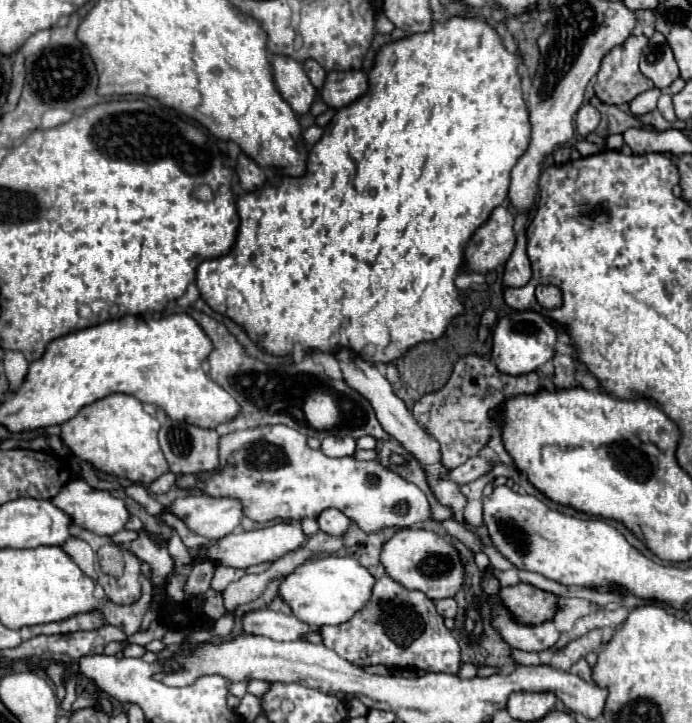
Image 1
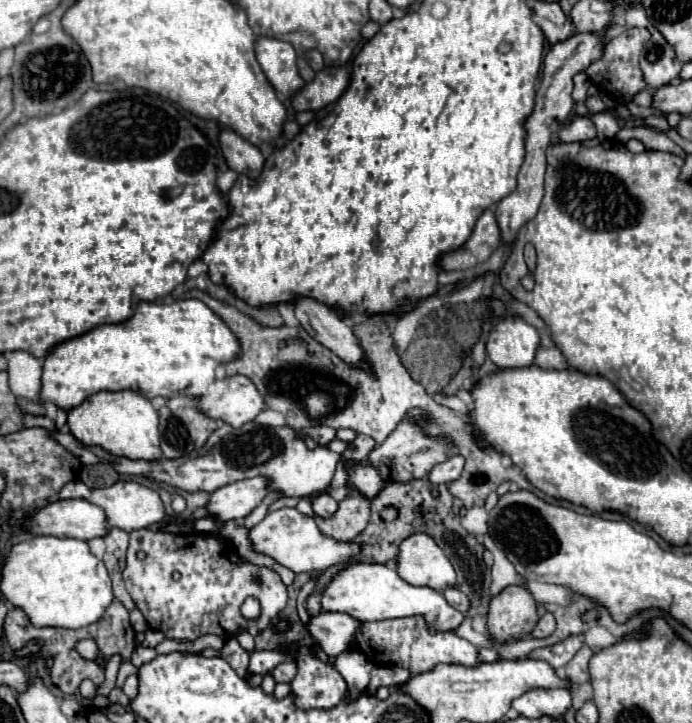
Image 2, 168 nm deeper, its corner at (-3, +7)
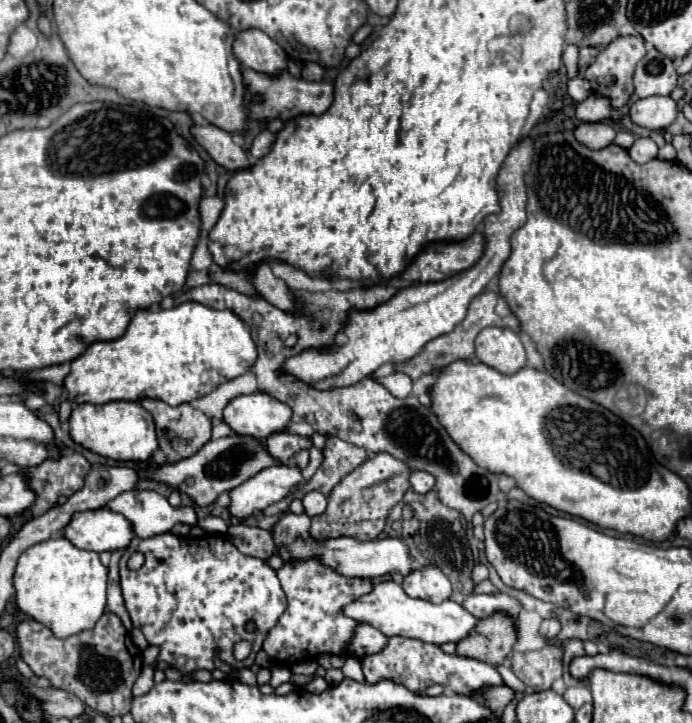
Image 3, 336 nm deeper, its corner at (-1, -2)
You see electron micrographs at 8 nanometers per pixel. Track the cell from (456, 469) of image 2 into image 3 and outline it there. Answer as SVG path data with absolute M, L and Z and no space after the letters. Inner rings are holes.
M419 470L411 472L411 480L409 482L411 482L411 490L417 492L417 494L427 494L429 490L435 488L435 478L431 474L419 472Z

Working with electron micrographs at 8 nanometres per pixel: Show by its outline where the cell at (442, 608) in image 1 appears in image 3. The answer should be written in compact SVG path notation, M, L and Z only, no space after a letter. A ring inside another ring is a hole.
M503 592L501 594L473 594L463 602L463 606L479 620L493 616L495 612L503 612L517 622L519 612L521 612L521 602Z

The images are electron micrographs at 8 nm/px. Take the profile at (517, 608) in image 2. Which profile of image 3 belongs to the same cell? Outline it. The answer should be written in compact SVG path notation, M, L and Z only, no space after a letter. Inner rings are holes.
M497 612L485 620L481 620L467 638L457 642L457 656L475 658L487 664L501 664L513 650L517 642L517 624Z

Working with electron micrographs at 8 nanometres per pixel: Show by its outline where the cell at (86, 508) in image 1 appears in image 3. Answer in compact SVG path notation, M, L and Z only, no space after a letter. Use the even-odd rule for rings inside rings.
M131 490L111 500L109 510L123 514L139 538L171 532L175 524L197 526L195 506L171 506L169 500L153 490Z

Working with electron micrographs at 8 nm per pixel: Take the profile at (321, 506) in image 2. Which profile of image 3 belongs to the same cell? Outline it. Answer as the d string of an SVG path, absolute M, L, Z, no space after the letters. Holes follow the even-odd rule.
M307 492L303 496L303 506L305 506L305 512L307 516L319 516L325 512L327 508L327 498L321 494L321 492Z

